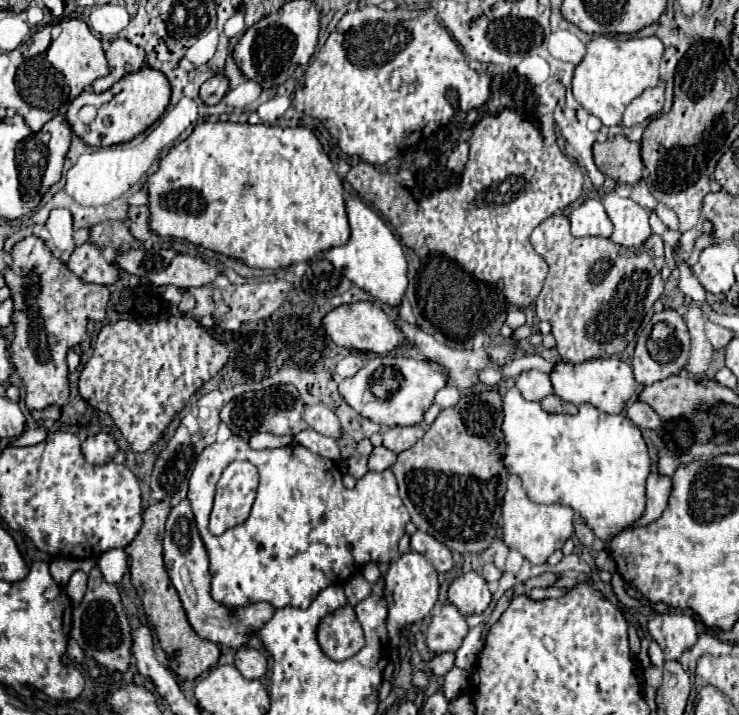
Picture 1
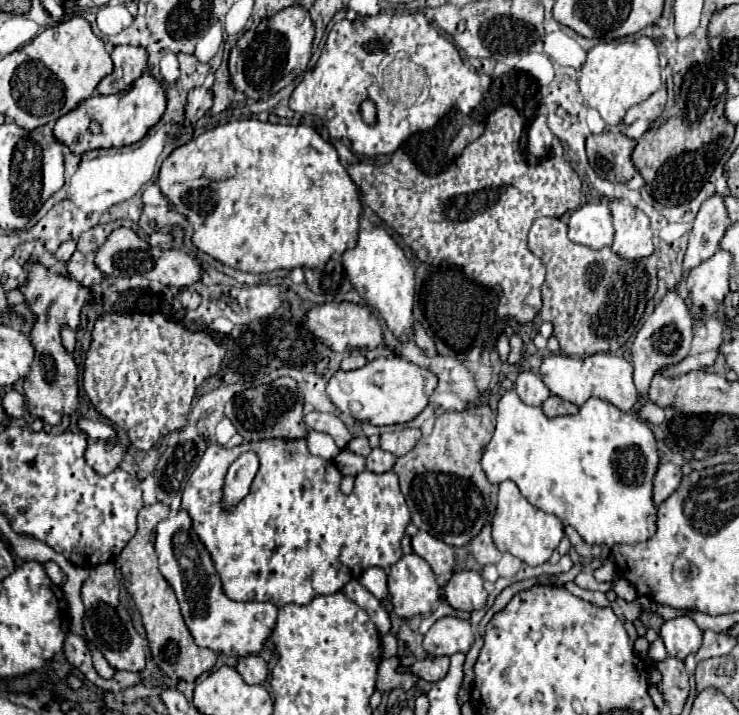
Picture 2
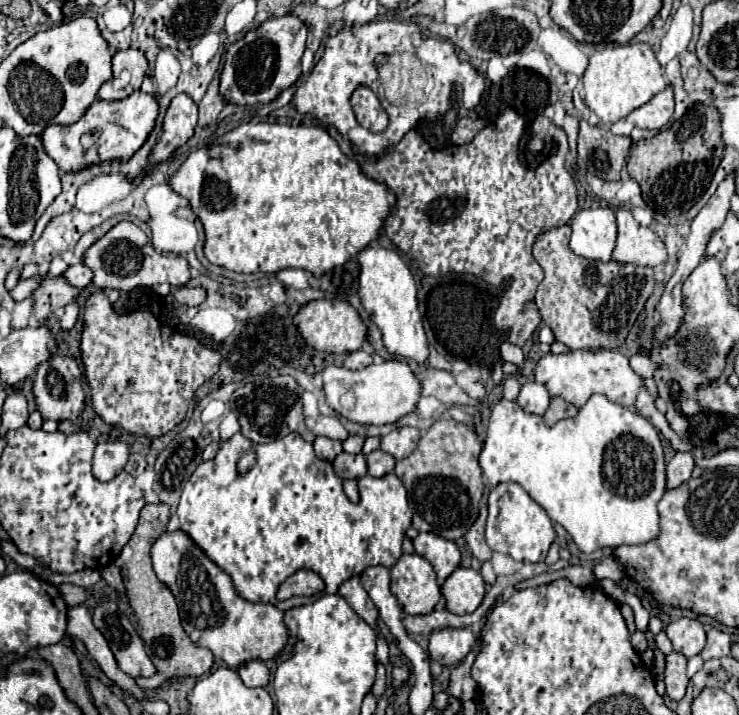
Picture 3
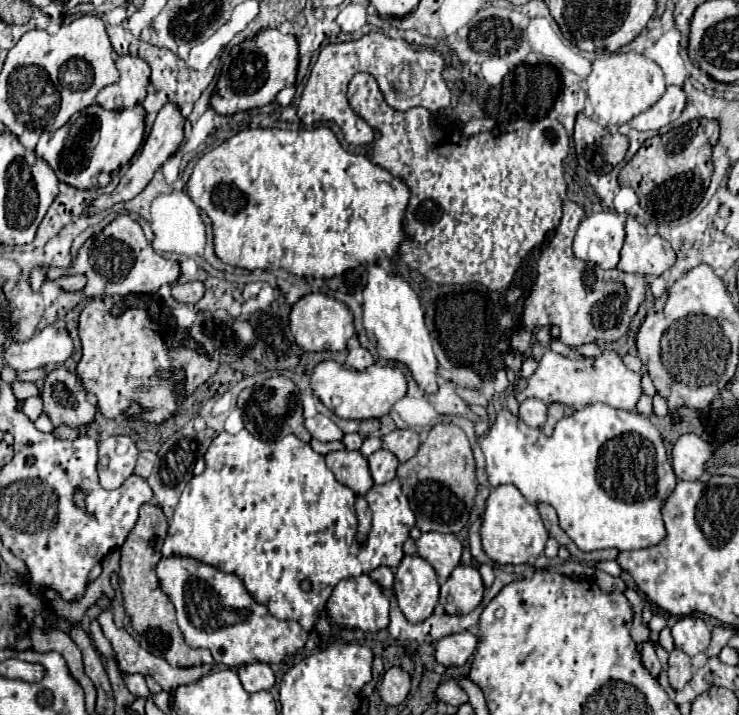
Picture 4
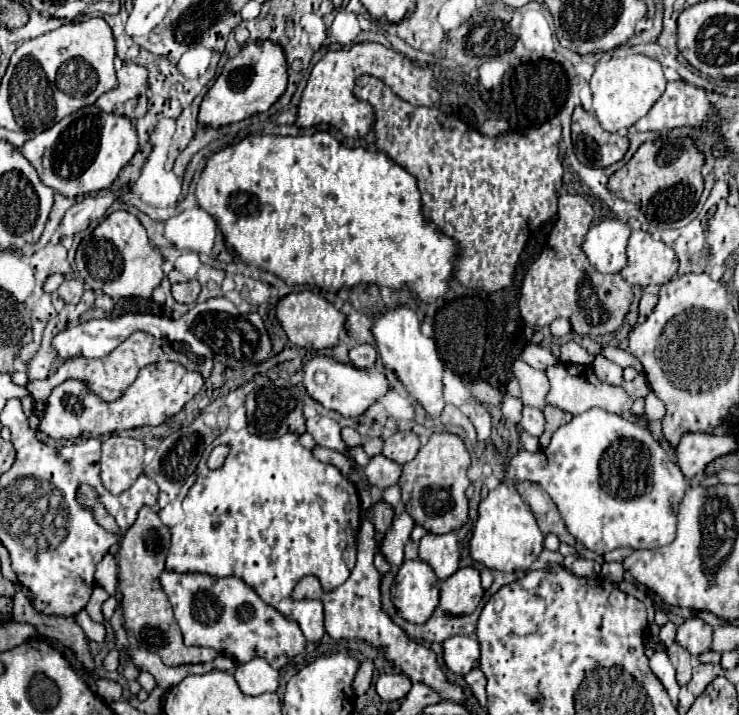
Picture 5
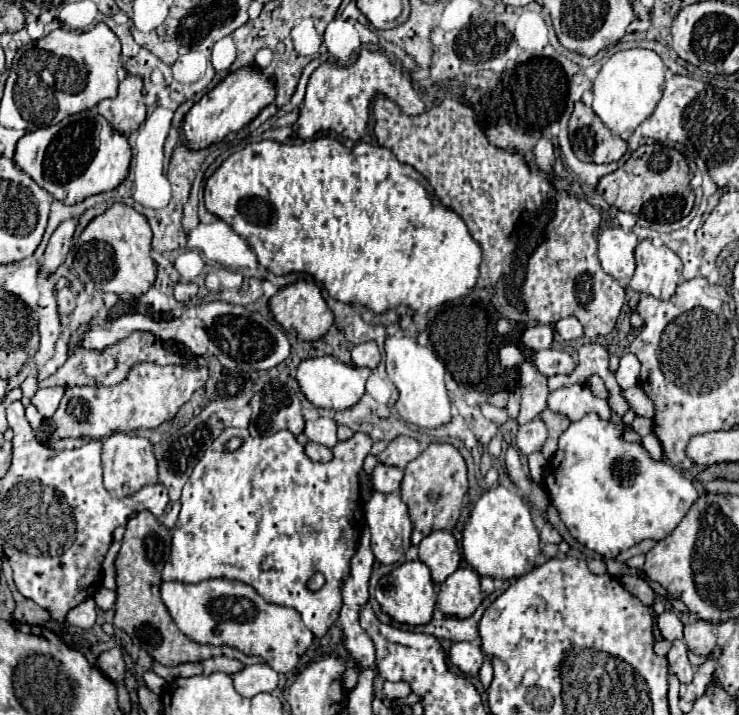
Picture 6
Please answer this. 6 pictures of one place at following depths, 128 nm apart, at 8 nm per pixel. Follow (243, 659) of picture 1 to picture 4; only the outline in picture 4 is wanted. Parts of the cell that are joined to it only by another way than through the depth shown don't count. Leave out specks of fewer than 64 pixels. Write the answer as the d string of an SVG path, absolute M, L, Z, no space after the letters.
M254 662L238 668L238 676L246 692L260 692L270 690L274 686L274 672L264 662Z

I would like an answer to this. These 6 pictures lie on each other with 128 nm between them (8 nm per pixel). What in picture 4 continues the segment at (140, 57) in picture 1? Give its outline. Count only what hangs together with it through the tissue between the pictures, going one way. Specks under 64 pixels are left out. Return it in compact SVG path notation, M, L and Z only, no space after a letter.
M120 56L116 60L120 80L102 88L96 96L96 104L106 110L132 108L146 98L146 88L150 82L150 66L140 56Z

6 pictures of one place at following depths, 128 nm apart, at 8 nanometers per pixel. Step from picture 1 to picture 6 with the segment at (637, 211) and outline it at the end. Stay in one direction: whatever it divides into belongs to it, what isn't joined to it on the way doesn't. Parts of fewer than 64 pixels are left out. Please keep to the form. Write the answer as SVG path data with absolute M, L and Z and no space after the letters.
M640 240L636 246L636 272L628 284L636 292L666 300L674 294L680 282L680 272L682 260L668 246Z

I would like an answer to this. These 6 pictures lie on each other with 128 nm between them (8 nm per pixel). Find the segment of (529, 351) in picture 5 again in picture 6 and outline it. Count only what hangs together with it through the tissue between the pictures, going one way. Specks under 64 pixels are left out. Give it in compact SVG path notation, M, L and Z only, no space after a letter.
M546 348L546 350L534 352L532 362L544 376L570 374L576 368L576 362L572 360L572 356L558 348Z

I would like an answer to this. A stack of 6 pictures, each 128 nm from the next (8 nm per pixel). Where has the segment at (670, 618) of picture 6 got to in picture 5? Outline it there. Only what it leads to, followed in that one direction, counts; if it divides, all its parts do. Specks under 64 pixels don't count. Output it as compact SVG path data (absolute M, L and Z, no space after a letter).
M668 622L666 626L660 628L660 642L668 648L674 644L674 636L676 636L676 626L672 622Z

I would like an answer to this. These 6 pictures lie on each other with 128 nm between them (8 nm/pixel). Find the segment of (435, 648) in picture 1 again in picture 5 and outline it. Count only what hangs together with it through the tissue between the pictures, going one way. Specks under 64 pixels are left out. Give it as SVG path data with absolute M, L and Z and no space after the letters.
M450 636L442 642L442 648L448 670L456 674L466 674L480 658L480 644L472 636Z

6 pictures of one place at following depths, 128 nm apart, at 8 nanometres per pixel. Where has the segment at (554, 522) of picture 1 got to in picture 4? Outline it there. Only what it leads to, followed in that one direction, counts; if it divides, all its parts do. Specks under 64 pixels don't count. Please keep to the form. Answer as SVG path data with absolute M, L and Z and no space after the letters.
M504 484L490 492L482 518L482 548L492 560L498 564L526 564L544 552L546 540L548 530L544 528L536 504L530 504L516 486Z

